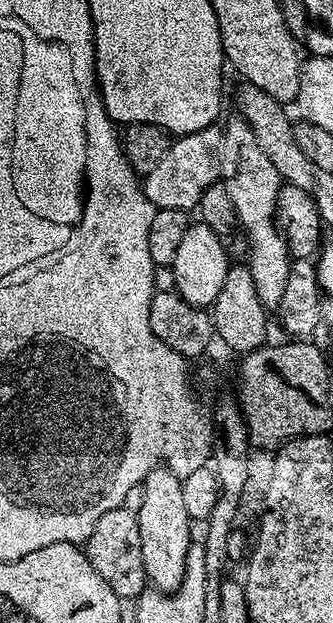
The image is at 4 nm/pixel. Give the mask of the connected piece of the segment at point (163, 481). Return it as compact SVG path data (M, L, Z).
M159 465L148 473L146 482L141 484L140 495L141 491L142 500L139 501L138 507L136 506L136 514L140 527L140 554L144 556L144 569L146 570L149 586L163 593L176 591L182 584L184 569L186 568L186 557L192 542L192 536L190 536L192 520L188 509L184 509L182 479L171 473L165 465Z

